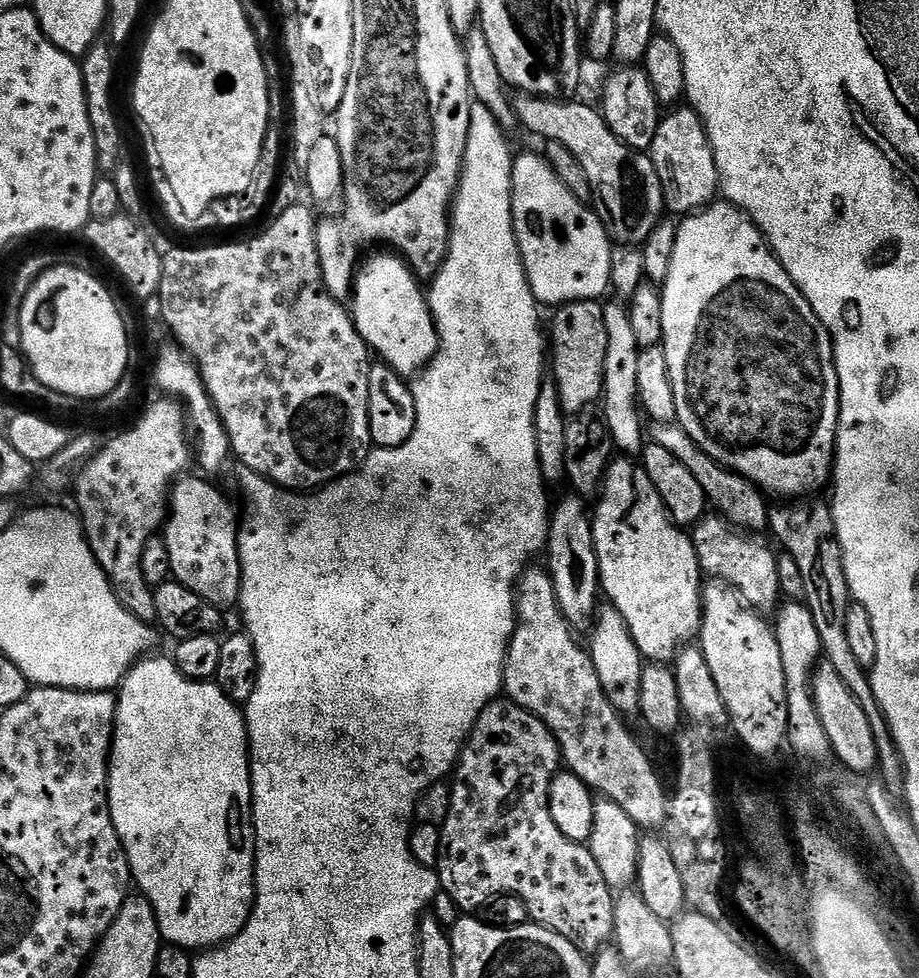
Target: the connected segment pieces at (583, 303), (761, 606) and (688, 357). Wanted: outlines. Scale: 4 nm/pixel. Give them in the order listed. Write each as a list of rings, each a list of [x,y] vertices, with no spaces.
[[[575,300],[555,309],[550,332],[550,376],[566,414],[587,412],[604,395],[606,322],[600,300]]]
[[[719,514],[705,515],[703,520],[694,525],[691,529],[692,545],[698,554],[698,562],[700,563],[701,573],[708,572],[713,581],[723,582],[729,587],[736,590],[737,596],[757,614],[772,614],[777,611],[778,605],[782,600],[780,583],[778,582],[778,566],[776,565],[777,553],[771,552],[766,545],[763,544],[763,539],[753,538],[751,535],[745,534],[732,527],[723,516]]]
[[[713,202],[707,208],[691,213],[679,221],[674,242],[674,258],[670,262],[670,274],[662,285],[666,298],[662,302],[663,349],[666,366],[670,366],[670,386],[674,386],[674,406],[676,424],[714,462],[723,468],[744,476],[751,484],[765,493],[773,492],[784,498],[804,498],[815,488],[829,483],[834,472],[836,459],[836,427],[840,421],[840,383],[836,373],[836,358],[832,354],[832,336],[822,326],[818,314],[806,302],[798,286],[788,277],[786,270],[768,246],[768,241],[760,233],[756,223],[747,212],[727,202]]]

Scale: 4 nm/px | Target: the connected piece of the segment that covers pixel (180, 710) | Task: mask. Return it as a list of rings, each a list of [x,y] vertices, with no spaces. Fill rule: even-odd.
[[[149,655],[147,658],[141,658],[133,664],[132,669],[124,676],[124,683],[118,689],[118,699],[116,702],[116,735],[112,737],[112,755],[108,762],[108,805],[112,811],[112,824],[118,830],[118,838],[122,842],[124,852],[128,856],[128,869],[132,871],[132,878],[139,895],[145,896],[150,902],[150,906],[156,915],[156,921],[160,927],[161,937],[167,943],[185,950],[200,948],[196,950],[211,950],[219,948],[221,944],[228,943],[239,934],[246,926],[246,922],[252,916],[252,906],[256,898],[256,831],[252,829],[252,765],[250,763],[250,749],[248,746],[248,725],[244,722],[244,713],[237,705],[232,703],[230,698],[221,690],[215,682],[206,680],[191,680],[186,678],[176,665],[175,659],[164,656]]]

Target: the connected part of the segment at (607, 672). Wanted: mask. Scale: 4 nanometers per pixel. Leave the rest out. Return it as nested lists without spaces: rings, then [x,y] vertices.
[[[611,606],[601,607],[596,613],[590,635],[592,641],[586,644],[586,651],[594,662],[594,671],[598,674],[598,682],[602,682],[602,690],[606,690],[606,698],[610,698],[610,706],[614,706],[614,710],[625,718],[635,717],[640,710],[642,674],[646,661],[640,655],[622,614]]]

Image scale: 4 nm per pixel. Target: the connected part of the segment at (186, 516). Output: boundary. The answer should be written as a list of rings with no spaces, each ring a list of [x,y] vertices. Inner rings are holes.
[[[191,474],[176,481],[170,492],[170,511],[166,516],[166,527],[162,535],[170,550],[170,566],[175,583],[184,584],[194,594],[206,598],[215,608],[227,610],[240,598],[240,533],[241,525],[236,525],[236,512],[232,504],[212,484],[199,480]]]

